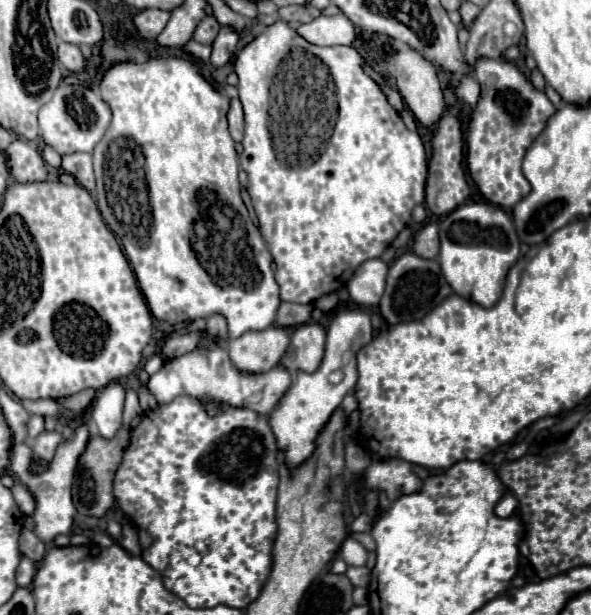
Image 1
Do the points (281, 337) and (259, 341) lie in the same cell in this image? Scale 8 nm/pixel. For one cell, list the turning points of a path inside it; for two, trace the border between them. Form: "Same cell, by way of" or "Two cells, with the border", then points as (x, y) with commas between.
Same cell, by way of (270, 341)

